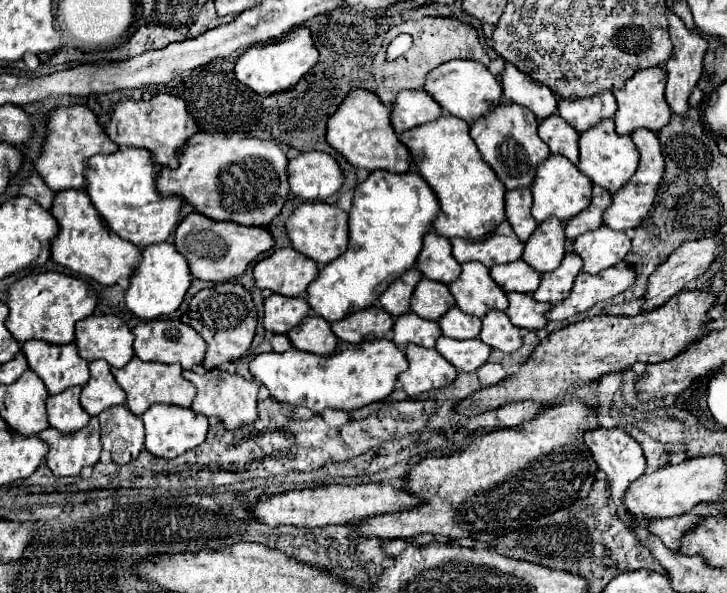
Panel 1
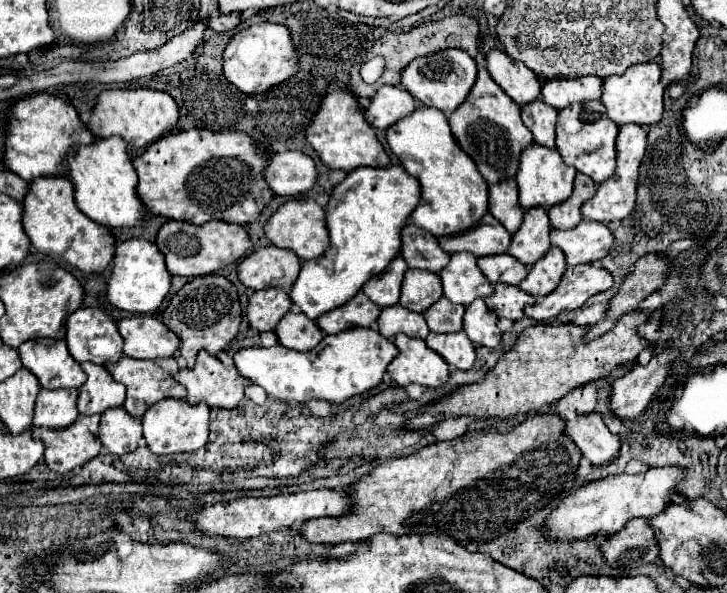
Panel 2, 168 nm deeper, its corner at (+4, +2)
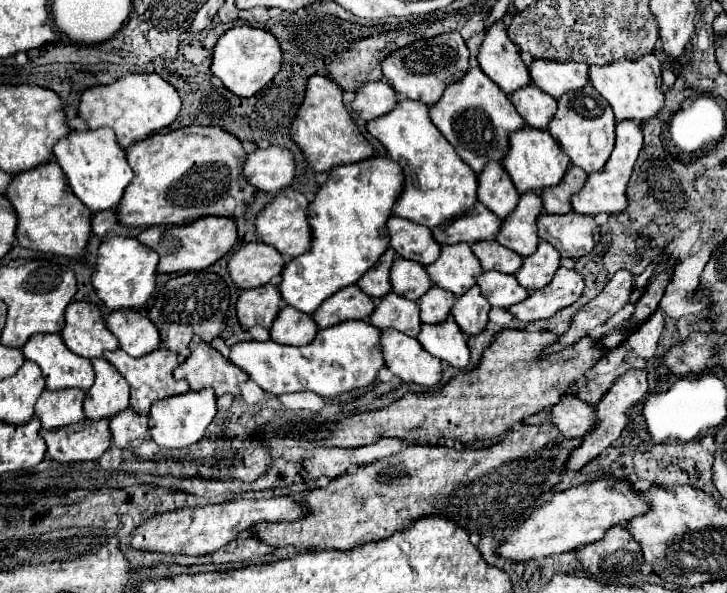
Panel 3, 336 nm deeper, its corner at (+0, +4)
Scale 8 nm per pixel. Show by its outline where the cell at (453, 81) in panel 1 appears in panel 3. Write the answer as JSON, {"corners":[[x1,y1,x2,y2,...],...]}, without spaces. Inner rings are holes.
{"corners":[[450,31,432,39,420,39,416,43,400,47,398,51,392,51,382,61,382,73,392,89,398,91,402,97,432,105,440,99,446,85,458,81,468,71,468,57,470,53,464,39,456,31]]}

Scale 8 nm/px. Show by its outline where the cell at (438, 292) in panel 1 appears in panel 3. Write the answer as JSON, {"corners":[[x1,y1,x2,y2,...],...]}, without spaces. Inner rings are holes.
{"corners":[[398,257,390,269,390,285,394,293,418,301,432,287,432,281,420,263]]}

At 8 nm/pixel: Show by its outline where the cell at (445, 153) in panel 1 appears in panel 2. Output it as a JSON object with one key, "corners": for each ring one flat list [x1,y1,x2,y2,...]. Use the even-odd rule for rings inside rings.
{"corners":[[418,107,412,115,390,125,386,131,386,139,392,153,402,161,402,167,410,175,414,175,422,187,422,201,410,217,414,225,418,225,420,229,426,229,434,237,456,235,472,229,472,225,476,225,476,221,480,221,480,217,488,213,488,183,484,181,484,177,480,177,480,171,476,169,476,165,472,165,472,159,464,155,460,145,456,145,456,137,452,137,452,129,444,113,432,107]]}

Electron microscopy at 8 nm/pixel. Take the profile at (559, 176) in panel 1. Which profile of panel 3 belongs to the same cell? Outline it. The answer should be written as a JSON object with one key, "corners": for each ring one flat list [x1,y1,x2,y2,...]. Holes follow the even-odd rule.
{"corners":[[524,125,520,131,514,131,508,137,508,143,510,143,510,149,508,149,508,155,504,155,502,159,502,167,510,175,518,193,526,193,526,191,540,193,544,187,552,187,562,181,570,165,570,159,568,155,564,155,564,151,552,139,552,135,548,135,548,131,540,131]]}

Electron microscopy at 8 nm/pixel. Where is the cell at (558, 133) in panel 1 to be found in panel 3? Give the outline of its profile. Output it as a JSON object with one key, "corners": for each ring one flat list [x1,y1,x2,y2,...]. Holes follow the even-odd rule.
{"corners":[[534,83,516,89,516,93,508,95,520,117,530,125,538,129,546,129,548,121,552,119,552,113,556,111,556,99,550,95,544,95]]}

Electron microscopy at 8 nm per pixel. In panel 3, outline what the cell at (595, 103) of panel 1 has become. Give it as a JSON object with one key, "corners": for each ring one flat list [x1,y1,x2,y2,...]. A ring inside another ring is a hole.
{"corners":[[534,59,528,71,532,83,554,99,570,89,580,89,588,83,588,65,584,63,554,63,552,59]]}

